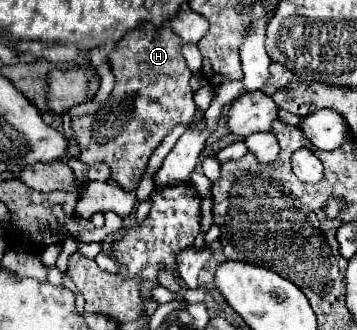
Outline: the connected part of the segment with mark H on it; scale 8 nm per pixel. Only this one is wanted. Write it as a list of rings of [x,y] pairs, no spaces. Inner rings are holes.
[[[142,23],[128,31],[110,53],[114,87],[110,97],[94,111],[72,119],[74,139],[80,147],[80,161],[86,165],[106,163],[110,177],[124,189],[134,191],[146,173],[150,155],[162,139],[186,117],[194,117],[196,103],[190,91],[190,69],[180,53],[182,41],[170,29],[170,23],[154,27]],[[134,69],[134,77],[132,77]]]

